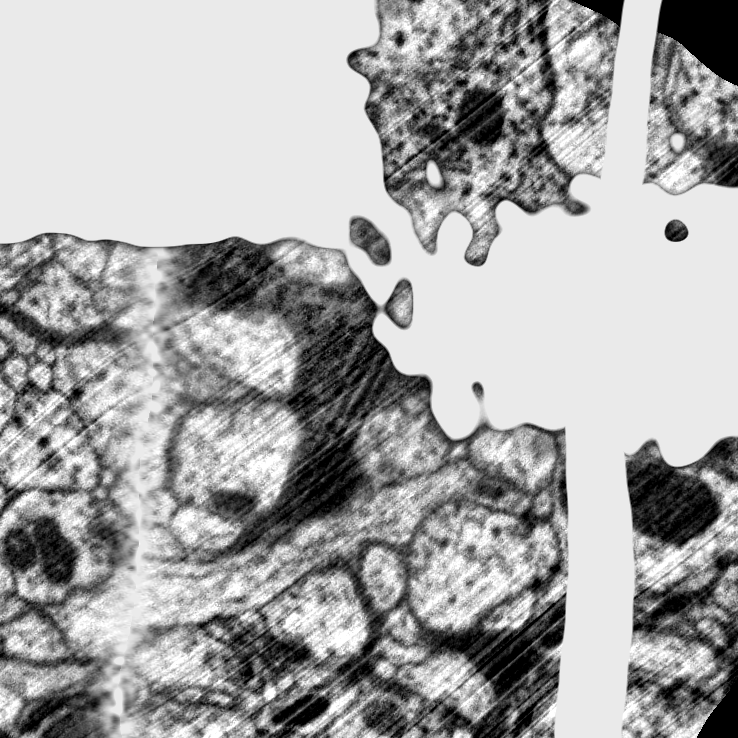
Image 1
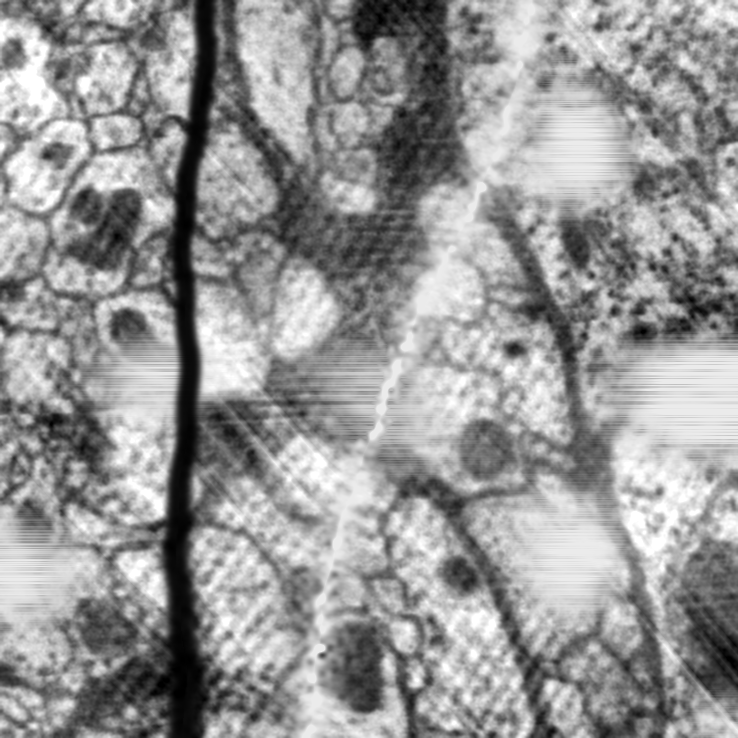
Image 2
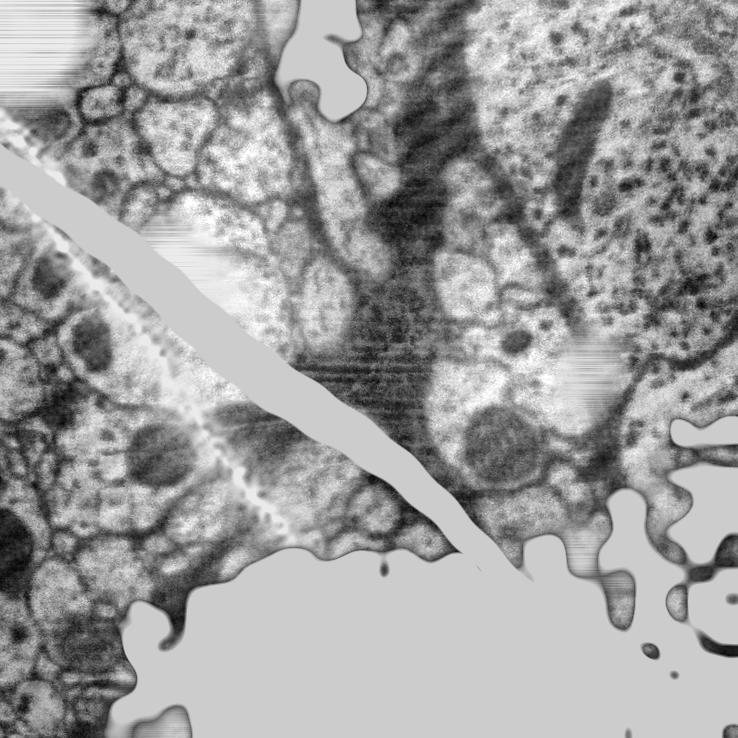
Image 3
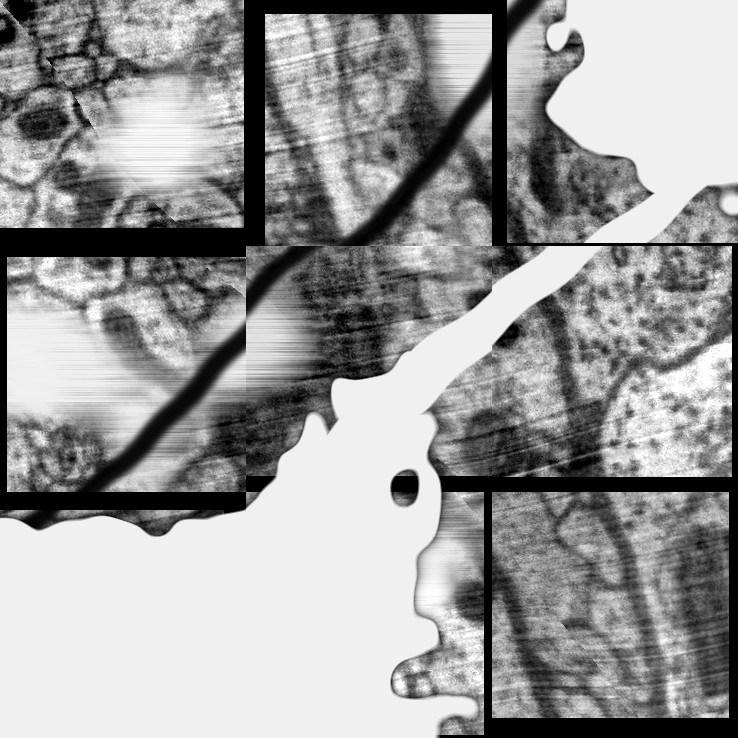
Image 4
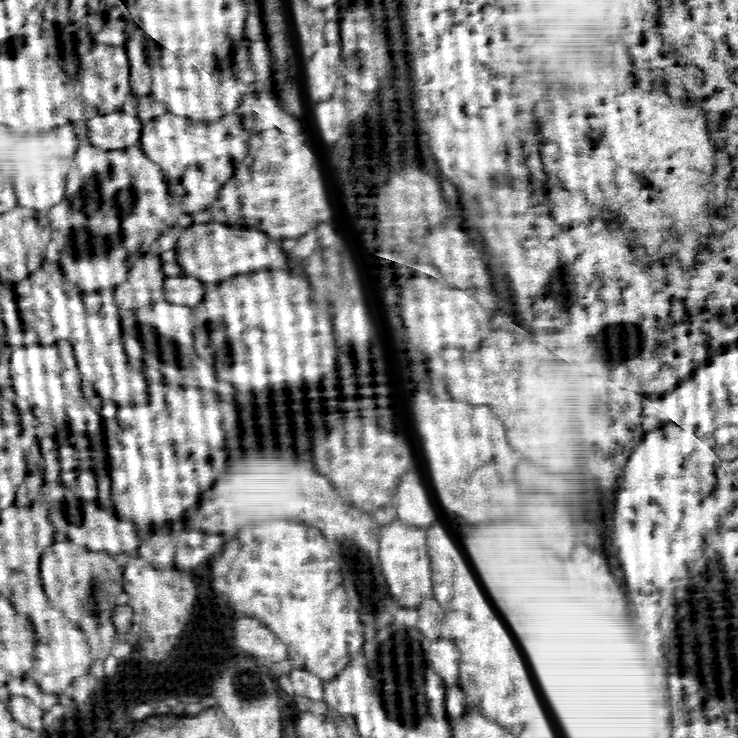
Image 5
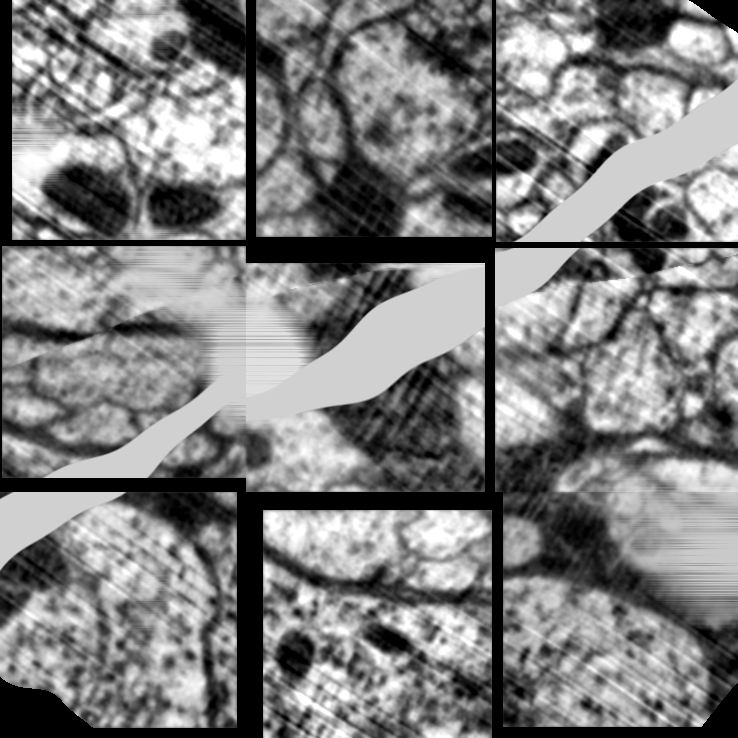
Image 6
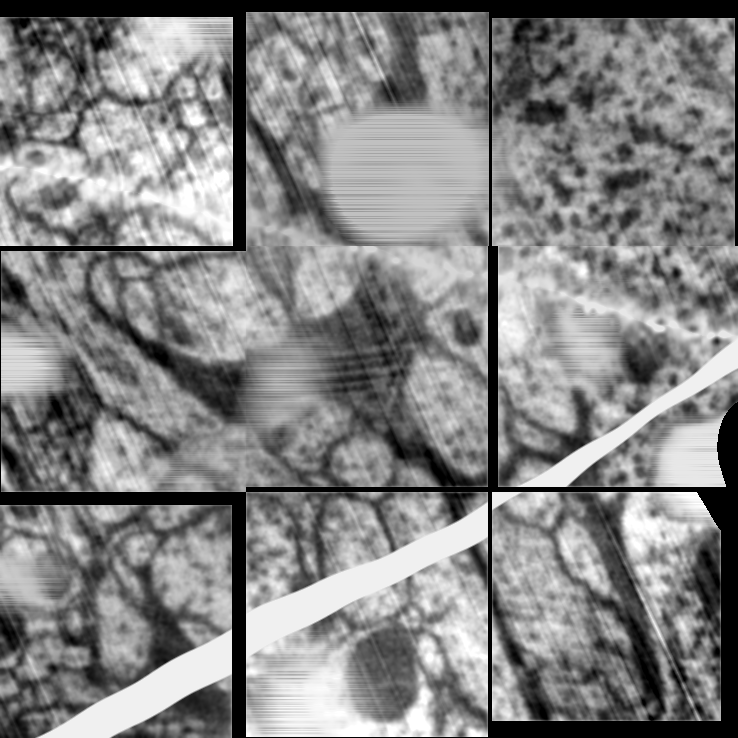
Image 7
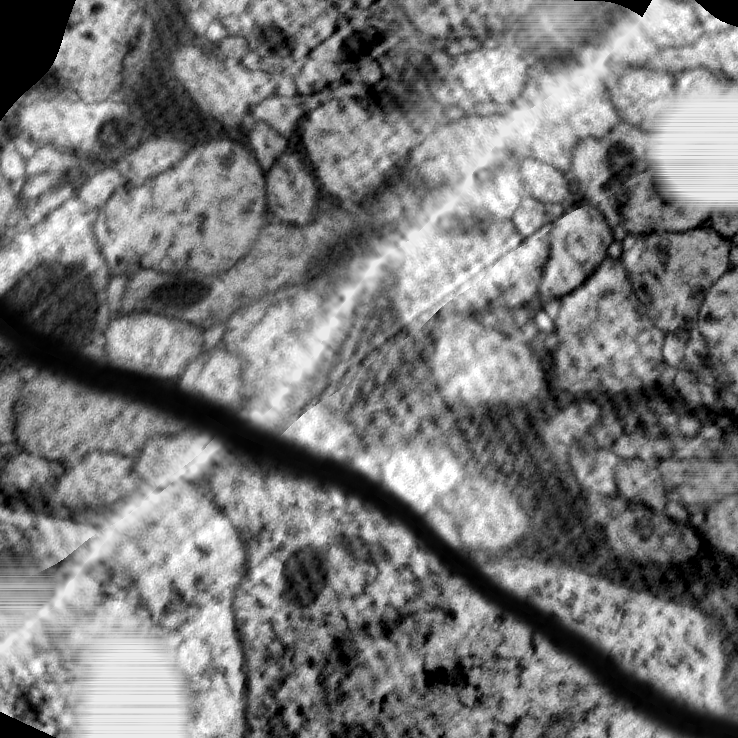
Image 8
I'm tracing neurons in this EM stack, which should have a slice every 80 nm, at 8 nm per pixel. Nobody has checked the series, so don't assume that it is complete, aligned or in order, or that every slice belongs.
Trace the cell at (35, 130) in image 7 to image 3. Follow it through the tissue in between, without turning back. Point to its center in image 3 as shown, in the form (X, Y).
(105, 102)

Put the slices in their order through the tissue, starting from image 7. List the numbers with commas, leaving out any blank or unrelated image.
7, 1, 8, 5, 6, 2, 4, 3

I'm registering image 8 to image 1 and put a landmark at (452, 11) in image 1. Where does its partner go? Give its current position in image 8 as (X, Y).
(333, 683)

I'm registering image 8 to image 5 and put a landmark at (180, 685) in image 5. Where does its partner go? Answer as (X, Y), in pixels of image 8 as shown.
(153, 71)

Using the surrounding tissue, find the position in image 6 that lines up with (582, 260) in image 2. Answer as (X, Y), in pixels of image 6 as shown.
(388, 642)

